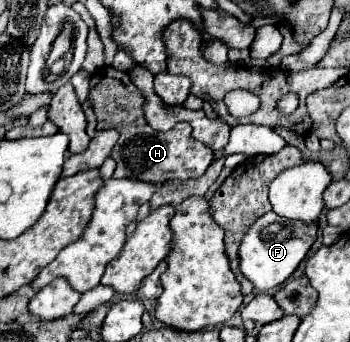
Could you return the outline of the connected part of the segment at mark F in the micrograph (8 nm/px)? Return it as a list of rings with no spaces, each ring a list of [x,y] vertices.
[[[266,212],[242,236],[238,250],[242,276],[248,278],[254,284],[254,288],[260,292],[280,286],[304,260],[306,252],[316,240],[316,232],[318,232],[316,224],[314,228],[302,228],[302,224],[294,224],[294,220],[282,220],[282,216],[274,212]]]

